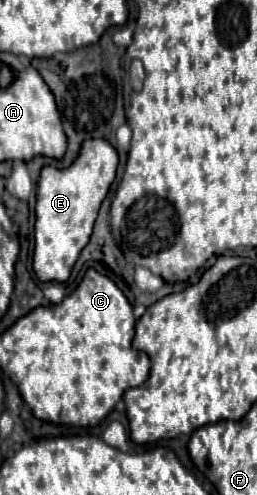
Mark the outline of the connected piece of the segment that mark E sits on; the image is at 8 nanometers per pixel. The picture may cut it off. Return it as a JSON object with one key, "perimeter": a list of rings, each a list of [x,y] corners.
{"perimeter":[[[84,141],[80,157],[68,169],[44,167],[38,181],[38,203],[36,203],[36,227],[34,227],[34,259],[32,267],[40,281],[68,281],[74,263],[78,261],[82,249],[88,245],[98,209],[108,195],[108,189],[116,177],[118,153],[116,149],[102,141]]]}

